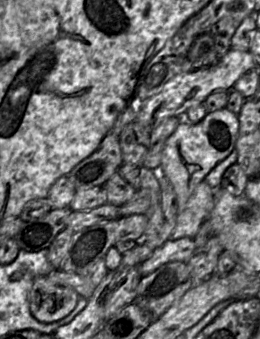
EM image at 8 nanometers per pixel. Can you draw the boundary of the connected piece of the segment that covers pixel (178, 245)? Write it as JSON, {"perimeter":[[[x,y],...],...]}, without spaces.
{"perimeter":[[[192,238],[168,239],[156,248],[152,254],[139,265],[142,276],[146,276],[169,262],[187,260],[197,251]]]}

